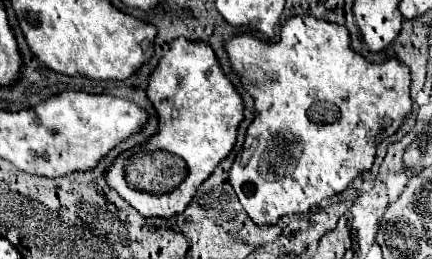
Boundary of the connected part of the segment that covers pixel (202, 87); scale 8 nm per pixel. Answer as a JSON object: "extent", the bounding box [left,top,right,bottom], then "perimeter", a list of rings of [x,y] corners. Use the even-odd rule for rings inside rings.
{"extent":[106,37,244,219],"perimeter":[[[184,37],[172,41],[172,47],[160,59],[156,71],[152,73],[146,93],[160,113],[160,127],[158,133],[144,145],[146,149],[166,149],[168,153],[178,153],[188,167],[186,181],[182,181],[182,185],[178,185],[174,193],[162,193],[162,197],[158,197],[158,193],[154,193],[154,197],[150,197],[150,193],[134,193],[134,189],[126,189],[126,181],[122,181],[122,173],[126,173],[126,161],[130,159],[122,155],[106,173],[106,181],[144,217],[168,219],[186,209],[198,185],[206,181],[214,167],[234,149],[238,125],[244,119],[244,101],[222,71],[212,47],[208,47],[206,41],[186,41]],[[174,111],[178,113],[176,117]]]}

